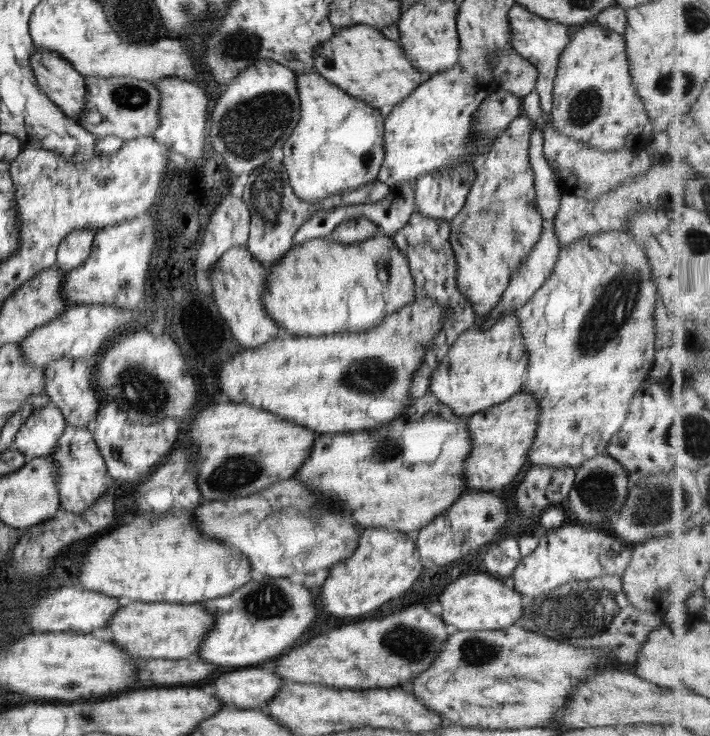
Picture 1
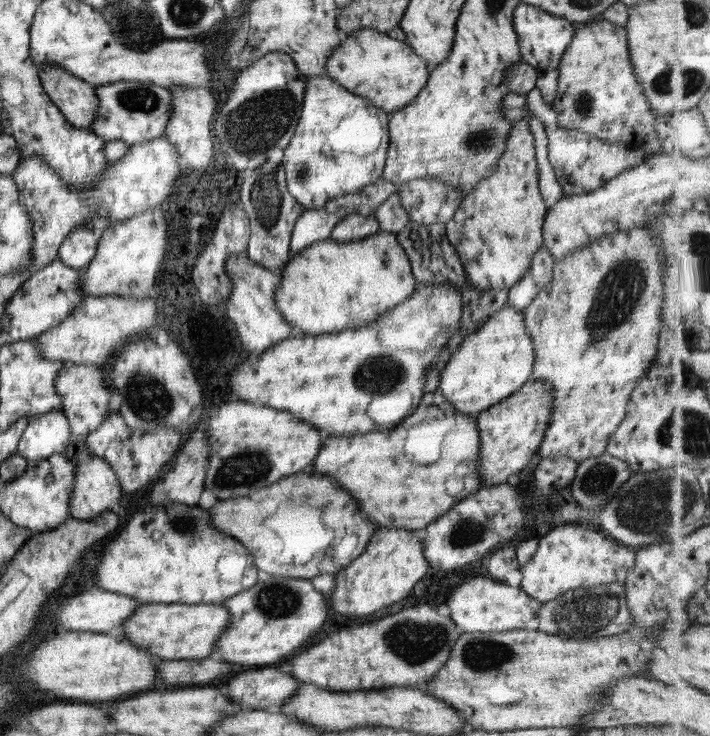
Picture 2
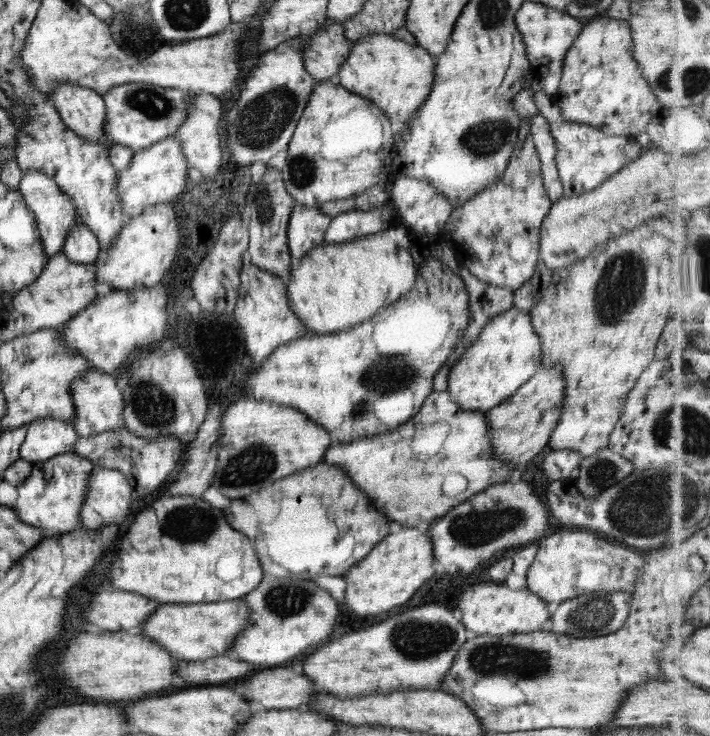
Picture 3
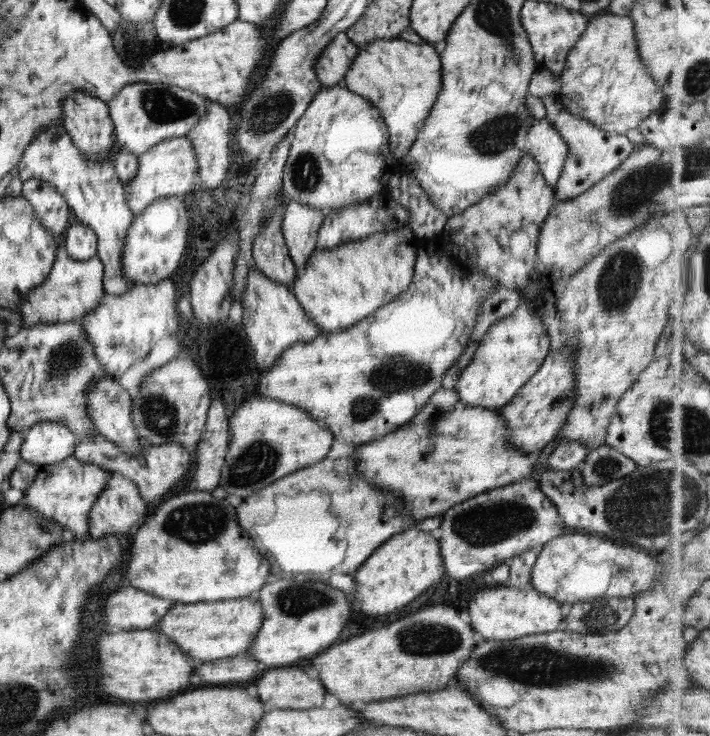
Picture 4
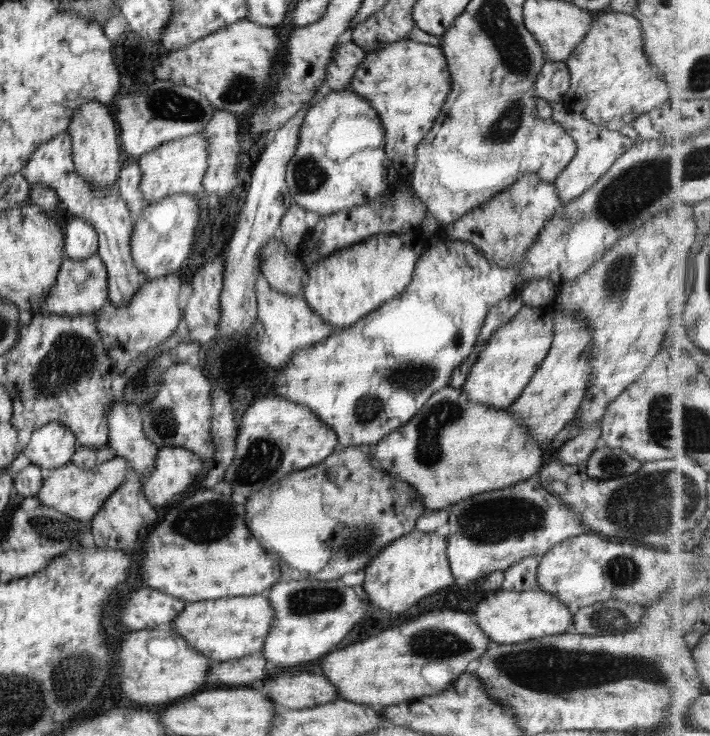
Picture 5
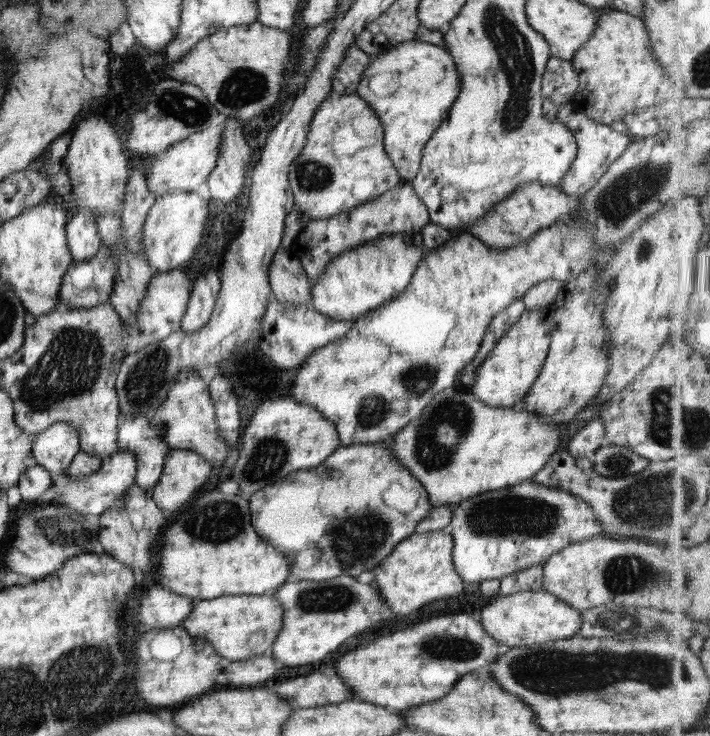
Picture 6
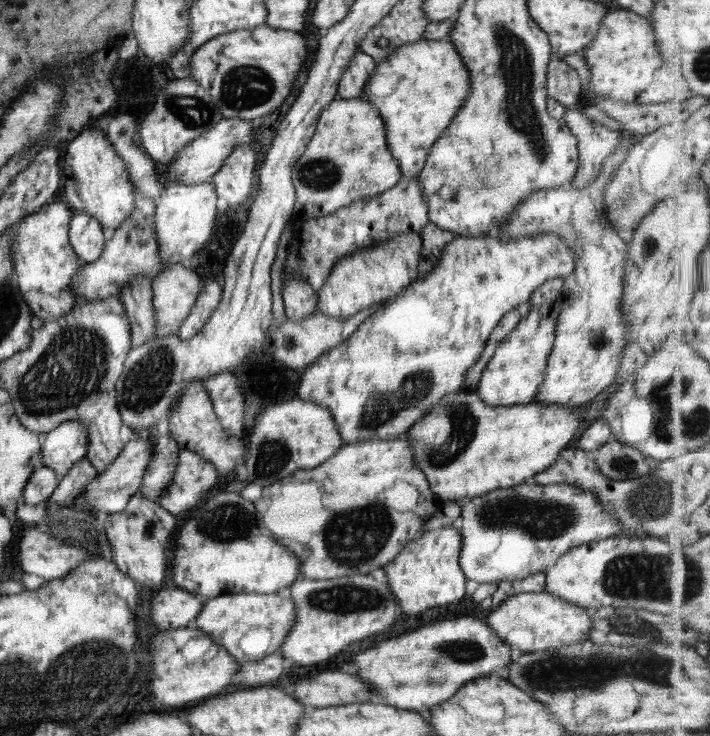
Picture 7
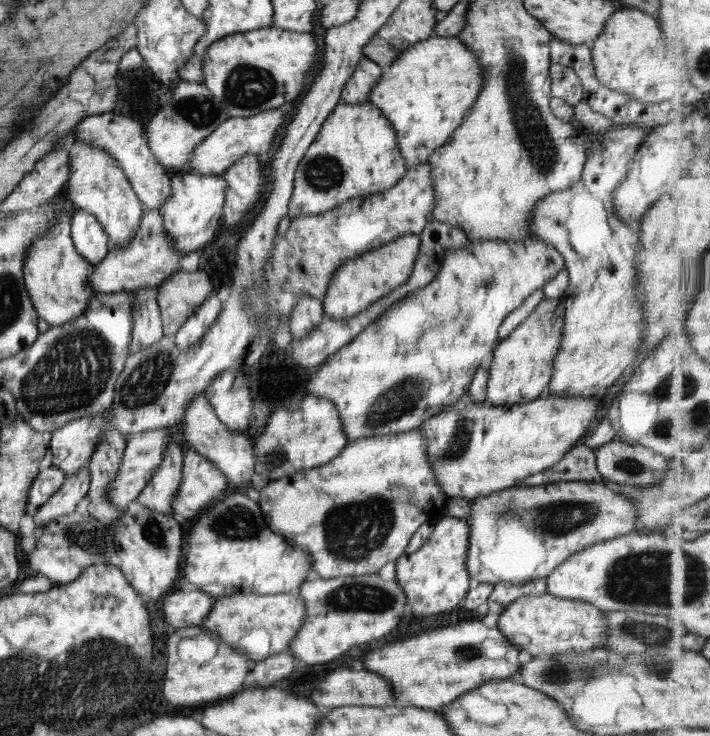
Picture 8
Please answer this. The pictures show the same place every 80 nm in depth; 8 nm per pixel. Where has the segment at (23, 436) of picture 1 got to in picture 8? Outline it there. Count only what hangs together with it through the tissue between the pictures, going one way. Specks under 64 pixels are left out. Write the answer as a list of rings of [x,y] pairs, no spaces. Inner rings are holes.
[[[95,415],[71,419],[67,424],[63,424],[59,429],[52,431],[47,445],[52,456],[52,466],[62,470],[65,475],[73,474],[85,467],[97,446],[97,441],[99,441],[97,435],[101,435],[106,430],[106,424],[108,424],[108,420],[103,415]]]

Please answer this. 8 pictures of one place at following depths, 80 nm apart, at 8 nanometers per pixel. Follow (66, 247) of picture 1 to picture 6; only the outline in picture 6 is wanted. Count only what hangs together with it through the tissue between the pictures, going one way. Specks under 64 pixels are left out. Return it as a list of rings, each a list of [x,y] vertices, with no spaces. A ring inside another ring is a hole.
[[[79,209],[68,215],[65,223],[65,240],[73,262],[93,258],[102,244],[95,214],[89,210]]]

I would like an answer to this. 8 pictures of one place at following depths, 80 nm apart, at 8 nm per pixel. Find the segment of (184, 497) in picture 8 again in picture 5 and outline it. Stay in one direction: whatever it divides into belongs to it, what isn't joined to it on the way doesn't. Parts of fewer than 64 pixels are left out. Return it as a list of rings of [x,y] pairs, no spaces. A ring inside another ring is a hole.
[[[161,447],[158,449],[154,469],[148,474],[134,474],[128,464],[128,478],[139,480],[142,493],[153,506],[171,506],[191,489],[191,484],[201,476],[205,461],[196,454],[181,447]]]

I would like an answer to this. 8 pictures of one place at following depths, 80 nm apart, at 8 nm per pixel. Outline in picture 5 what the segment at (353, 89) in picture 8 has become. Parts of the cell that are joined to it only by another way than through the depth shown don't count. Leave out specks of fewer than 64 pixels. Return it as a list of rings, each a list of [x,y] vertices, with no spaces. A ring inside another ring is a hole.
[[[348,38],[340,40],[331,53],[326,64],[324,80],[331,91],[350,90],[350,80],[357,67],[362,63],[365,52]]]

